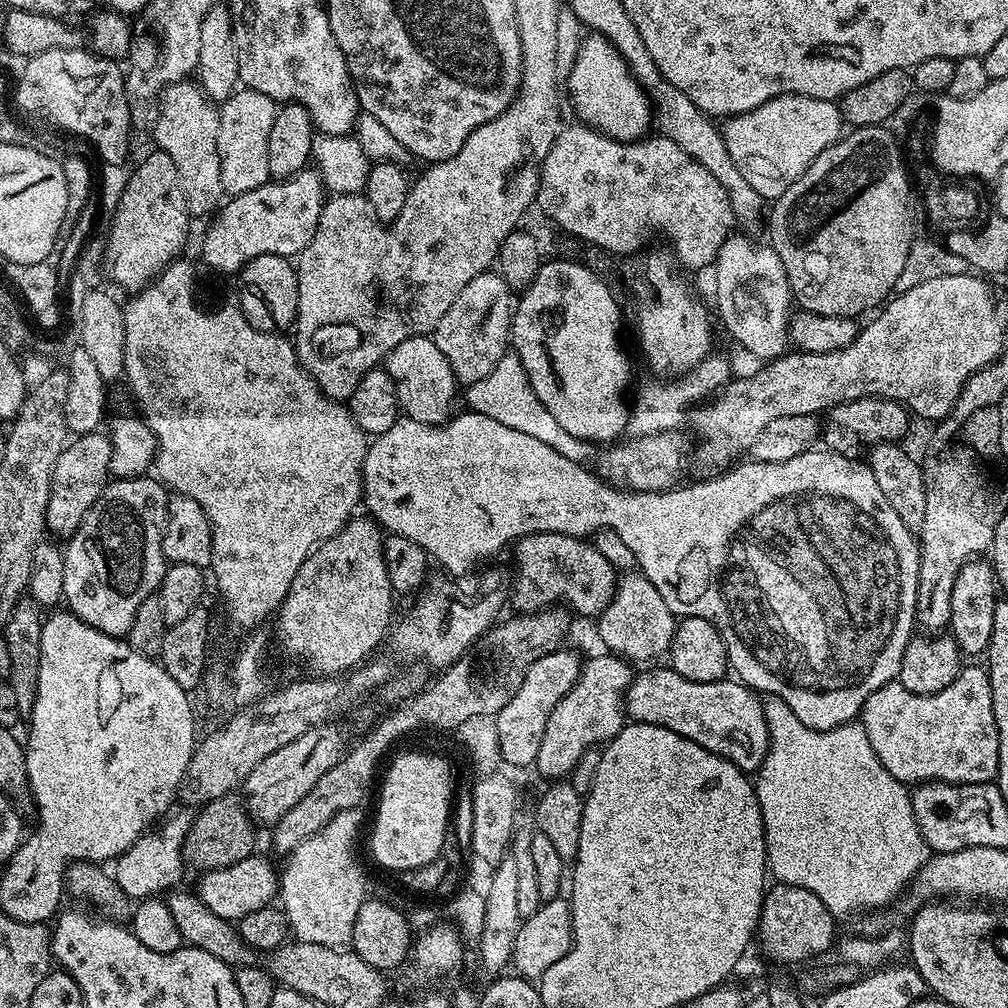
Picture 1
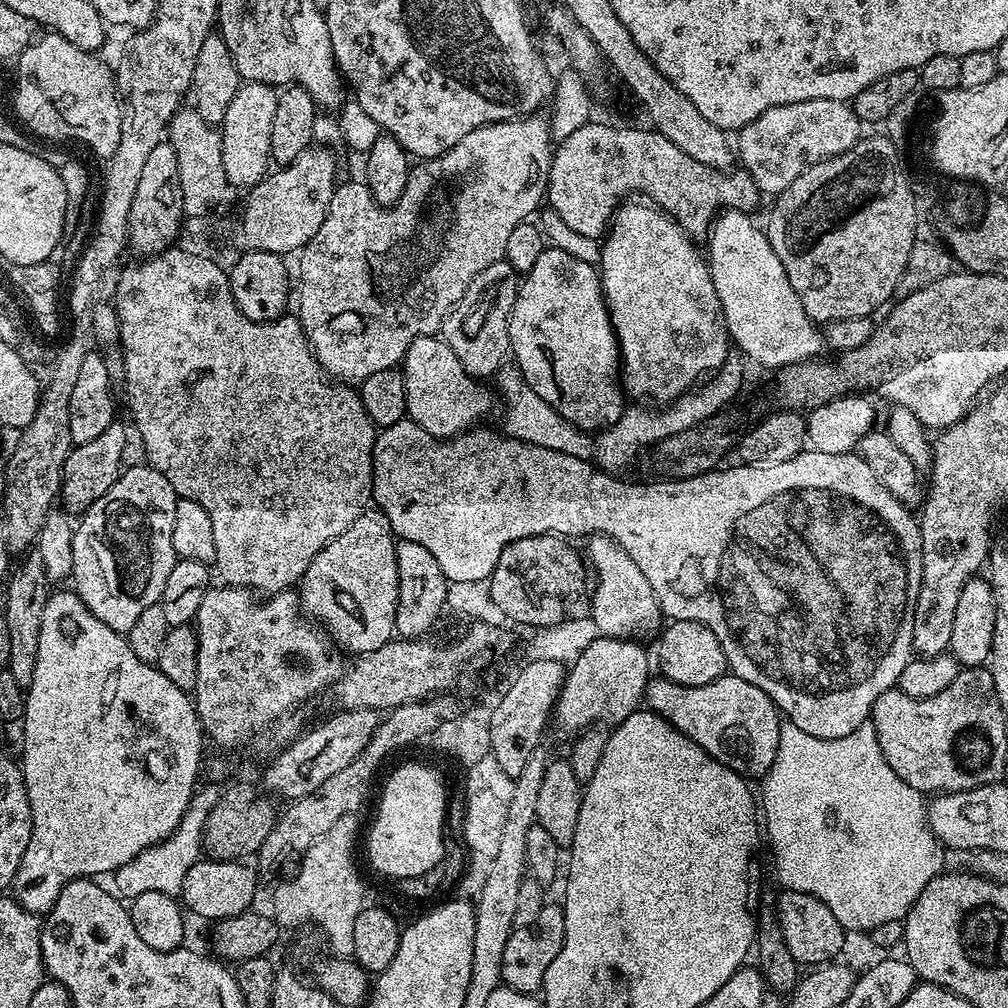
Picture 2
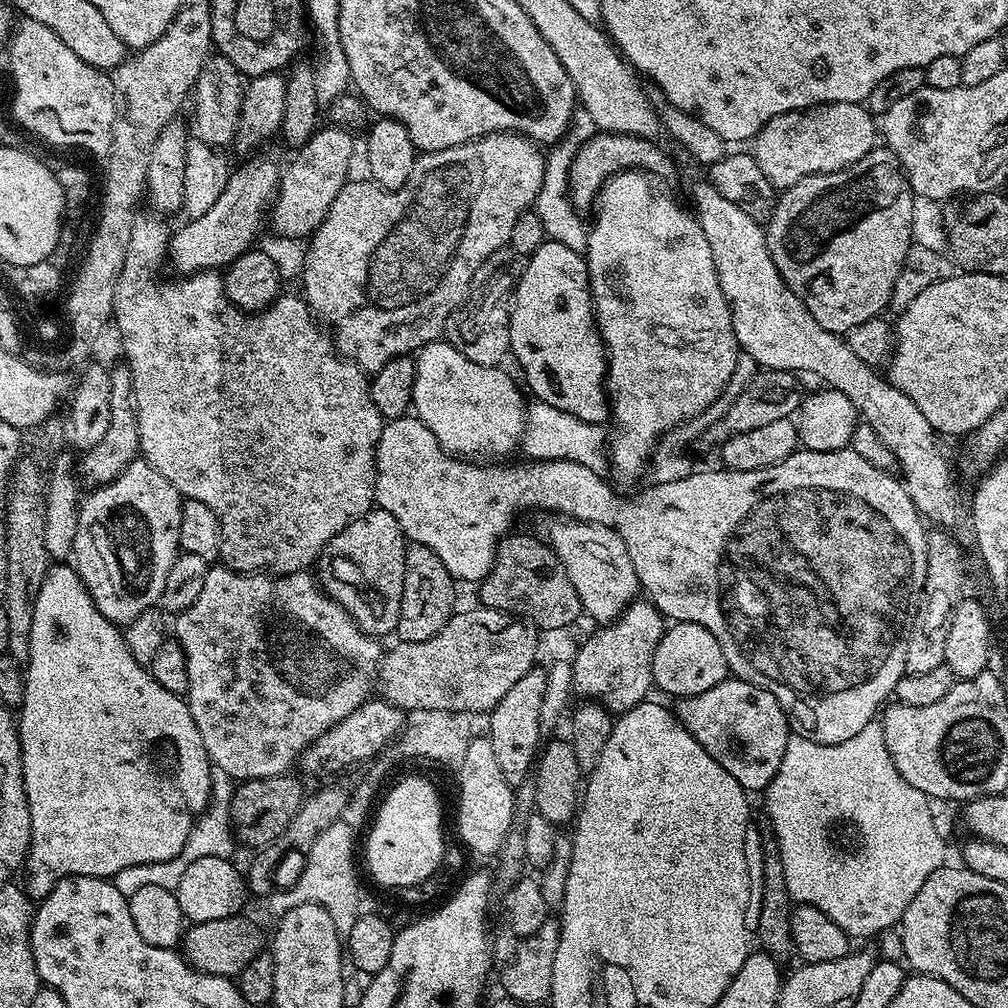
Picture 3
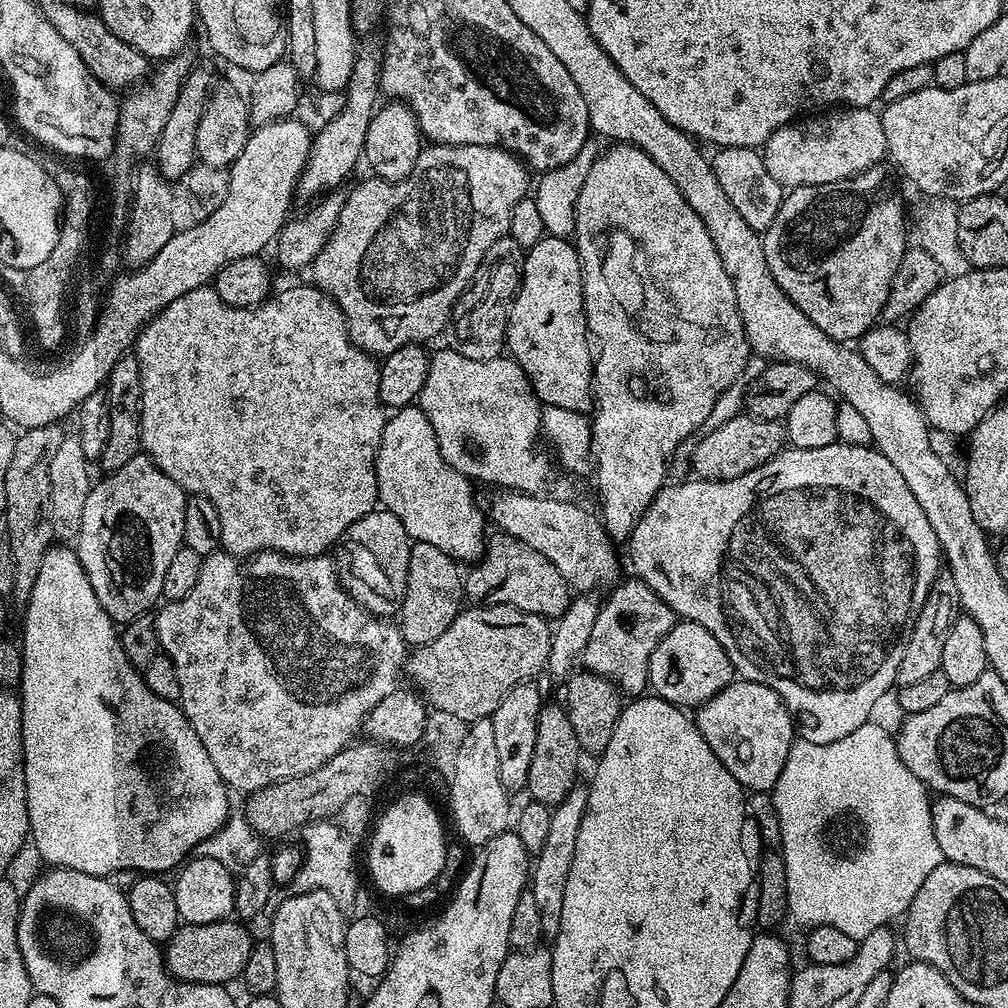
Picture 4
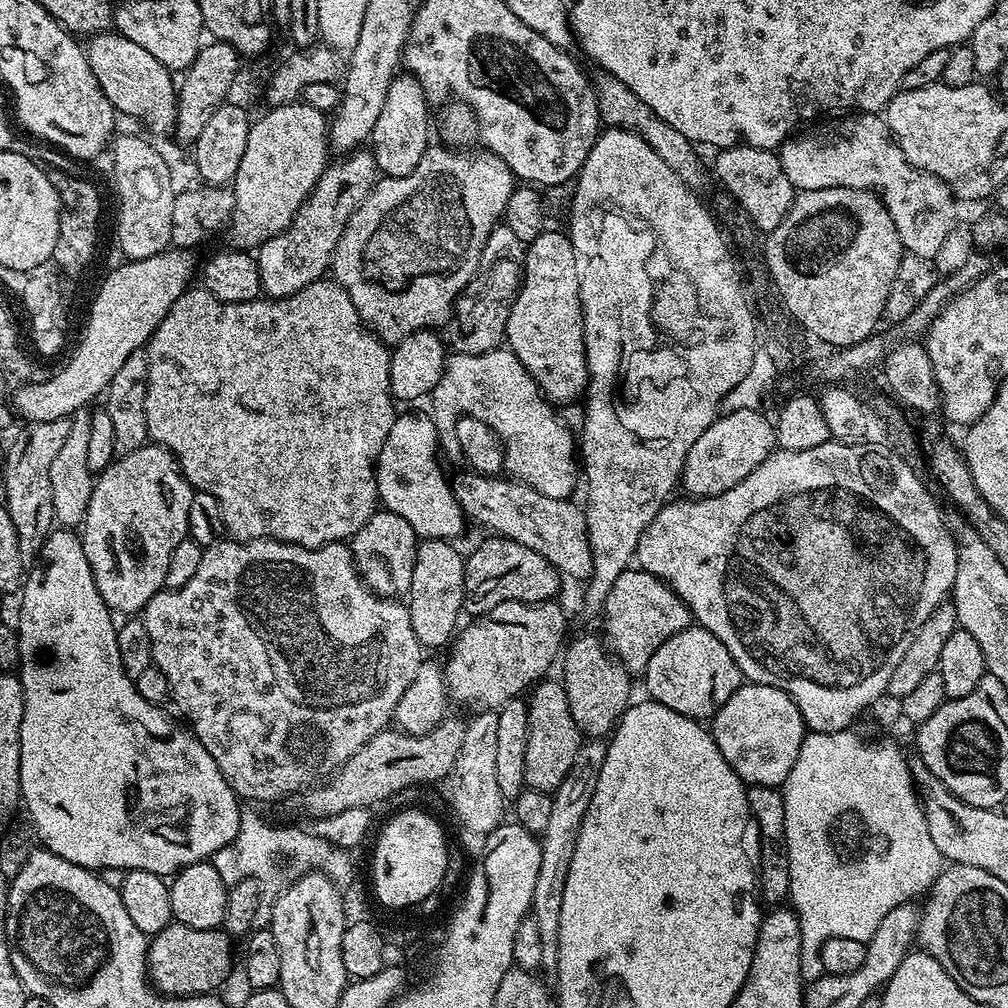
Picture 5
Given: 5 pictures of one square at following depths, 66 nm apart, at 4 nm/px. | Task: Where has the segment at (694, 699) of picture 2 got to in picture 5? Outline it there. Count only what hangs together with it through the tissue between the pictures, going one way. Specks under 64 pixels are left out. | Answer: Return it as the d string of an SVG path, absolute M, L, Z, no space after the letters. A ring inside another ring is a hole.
M751 682L741 683L740 688L734 690L734 694L730 694L730 698L726 698L726 702L722 707L716 709L716 714L710 721L710 731L714 742L718 746L718 750L722 750L722 758L726 758L726 762L730 762L730 766L738 774L738 778L744 781L745 785L751 786L757 784L758 786L770 786L771 788L780 788L783 785L784 779L790 774L790 766L794 766L794 758L798 758L798 750L802 750L802 742L806 735L804 719L794 702L794 698L790 694L786 694L774 686L753 684Z

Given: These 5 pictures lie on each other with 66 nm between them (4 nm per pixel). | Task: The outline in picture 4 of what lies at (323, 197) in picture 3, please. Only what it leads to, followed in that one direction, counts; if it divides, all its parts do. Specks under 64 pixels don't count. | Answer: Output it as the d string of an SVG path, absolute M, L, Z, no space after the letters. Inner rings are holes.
M361 51L357 55L354 62L354 70L352 71L351 81L346 89L348 97L346 98L346 106L342 106L342 114L338 114L338 118L333 120L325 120L319 126L320 133L317 131L312 138L312 149L308 155L308 164L304 167L304 173L300 176L300 181L296 183L297 193L302 197L312 196L311 198L319 197L321 194L333 191L340 186L340 183L351 174L356 168L356 163L361 163L364 155L364 143L366 142L366 130L370 130L370 122L374 118L378 101L381 99L382 93L380 91L380 69L382 67L381 61L376 60L370 53Z

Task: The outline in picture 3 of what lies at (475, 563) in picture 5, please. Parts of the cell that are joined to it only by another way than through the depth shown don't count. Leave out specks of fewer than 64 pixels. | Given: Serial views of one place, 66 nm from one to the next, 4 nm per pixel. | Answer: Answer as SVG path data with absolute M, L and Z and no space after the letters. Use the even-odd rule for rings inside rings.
M509 534L496 547L496 557L484 579L479 581L479 603L485 608L498 608L516 618L531 622L537 629L556 632L568 628L582 616L578 590L570 582L558 554L539 535Z

